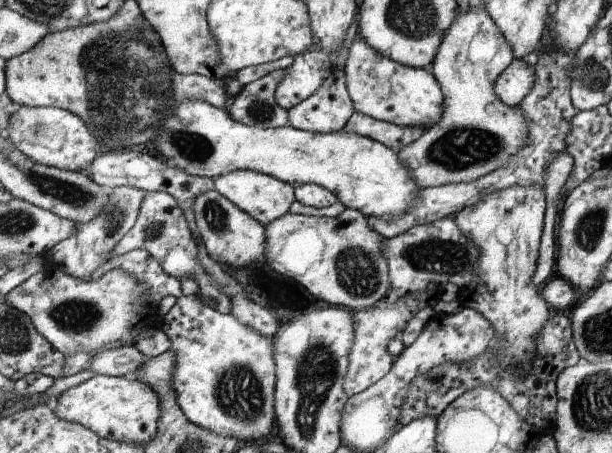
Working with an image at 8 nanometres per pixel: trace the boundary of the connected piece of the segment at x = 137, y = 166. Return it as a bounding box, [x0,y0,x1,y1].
[83,149,215,239]

